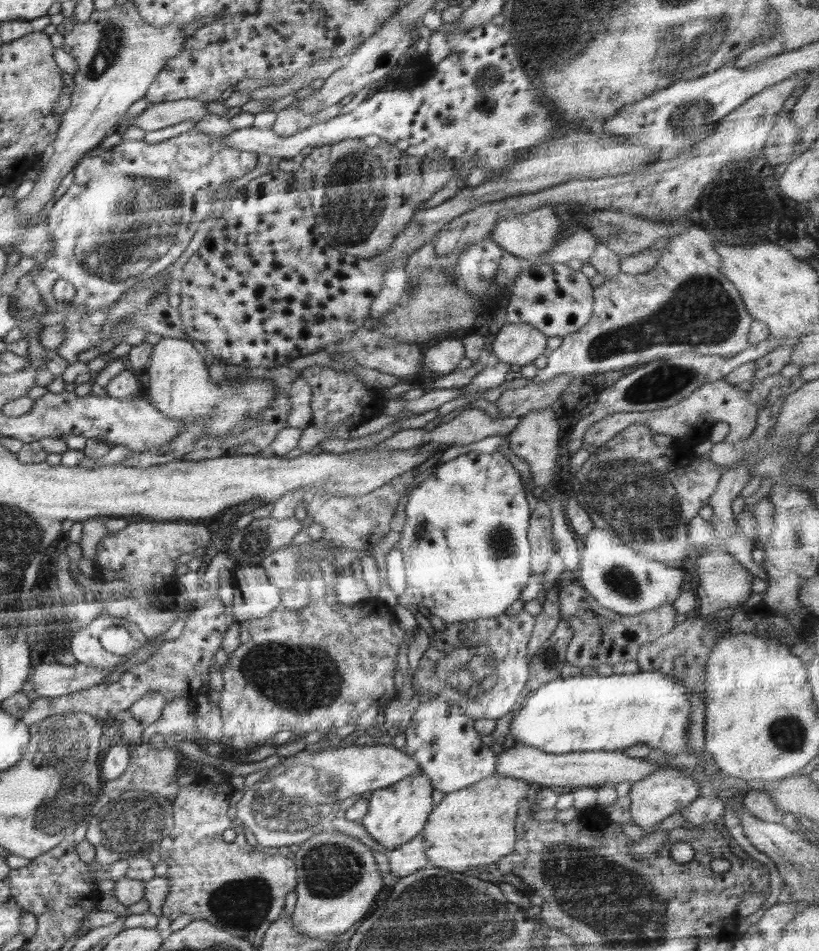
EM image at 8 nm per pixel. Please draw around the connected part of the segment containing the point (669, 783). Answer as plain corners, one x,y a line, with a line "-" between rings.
678,769
655,770
654,773
631,785
629,792
631,824
640,826
646,834
656,832
665,819
687,808
693,800
703,794
701,784
694,777

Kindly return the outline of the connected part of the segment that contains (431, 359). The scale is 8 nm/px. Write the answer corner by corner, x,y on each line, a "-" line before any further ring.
444,340
432,348
428,348
422,356
422,369
431,371
434,375
446,375
457,371
457,366
464,359
464,346
460,340

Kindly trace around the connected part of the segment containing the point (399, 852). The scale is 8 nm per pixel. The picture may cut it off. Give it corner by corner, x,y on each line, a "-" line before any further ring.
422,833
394,850
387,850
385,855
389,860
391,874
400,878
421,870
429,863

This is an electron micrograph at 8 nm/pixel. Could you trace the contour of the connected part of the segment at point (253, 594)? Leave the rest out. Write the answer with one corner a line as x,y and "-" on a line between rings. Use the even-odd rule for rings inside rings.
260,564
236,566
232,578
234,580
233,586
236,588
236,594
234,594
233,600
233,611
234,619
237,622
263,618
281,604
282,590
271,582
266,574
265,568

